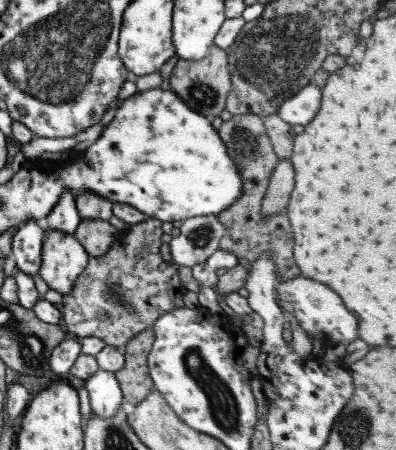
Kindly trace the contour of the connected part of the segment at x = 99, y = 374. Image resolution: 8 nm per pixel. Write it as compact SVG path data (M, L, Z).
M99 368L85 380L84 386L88 390L91 409L100 418L112 418L124 399L115 372Z

